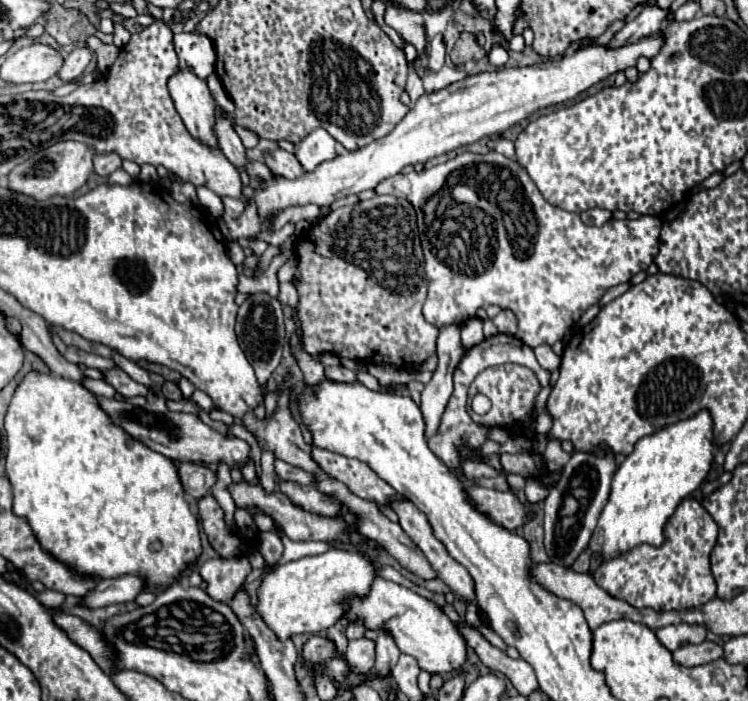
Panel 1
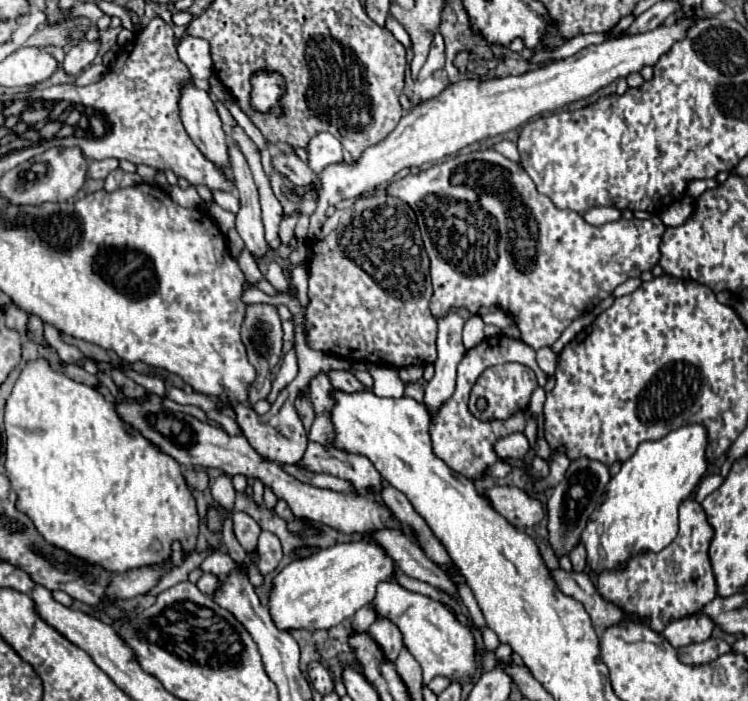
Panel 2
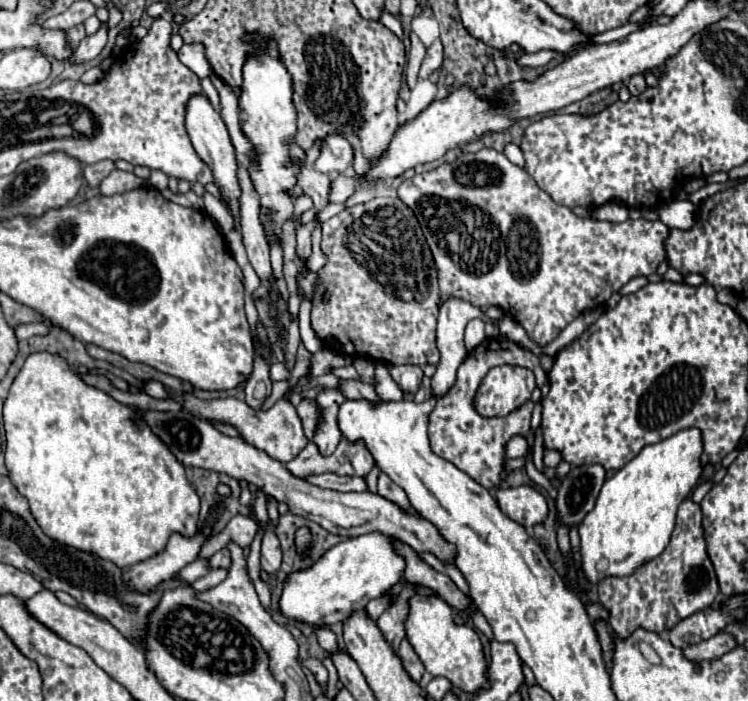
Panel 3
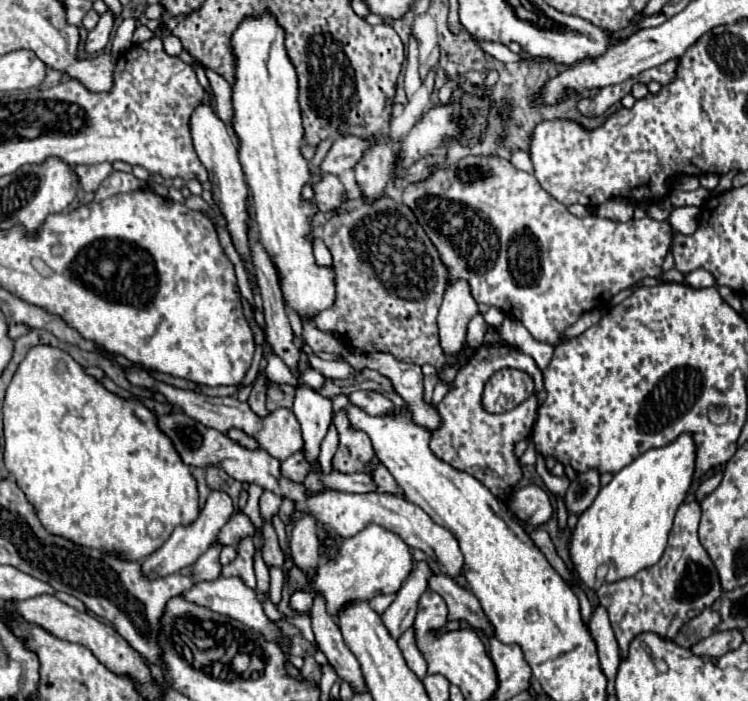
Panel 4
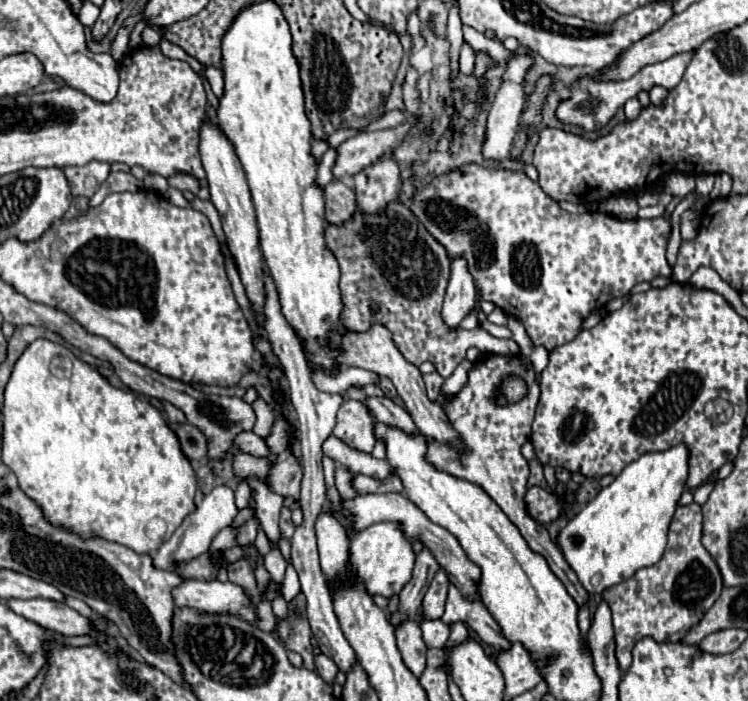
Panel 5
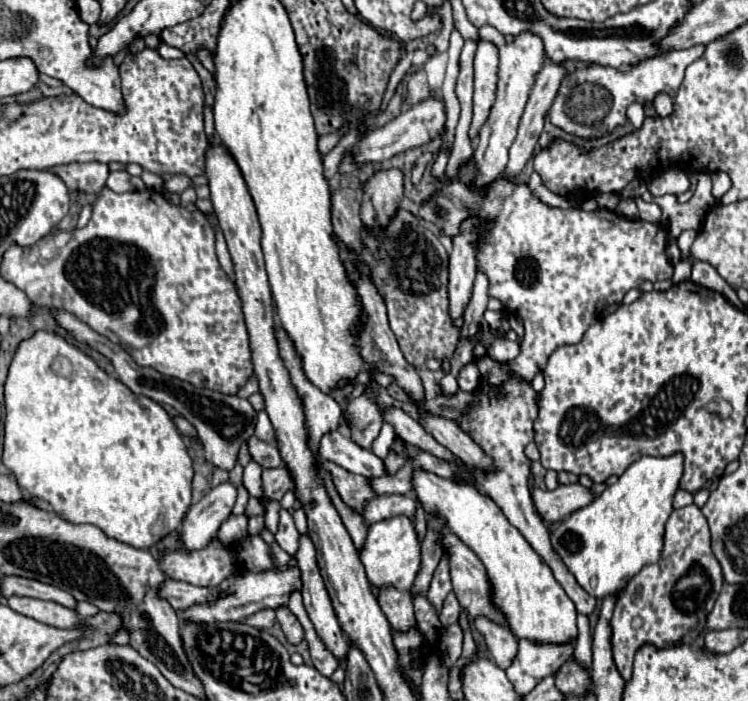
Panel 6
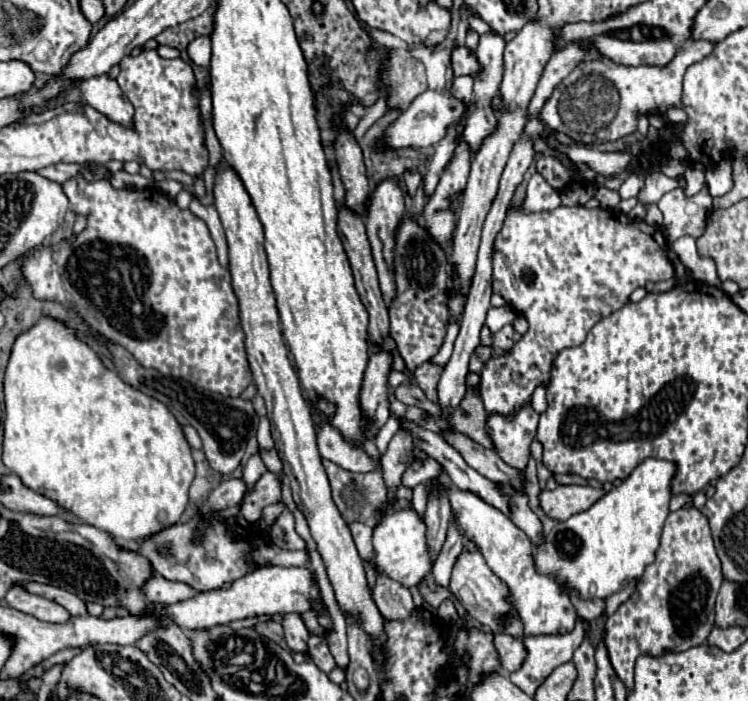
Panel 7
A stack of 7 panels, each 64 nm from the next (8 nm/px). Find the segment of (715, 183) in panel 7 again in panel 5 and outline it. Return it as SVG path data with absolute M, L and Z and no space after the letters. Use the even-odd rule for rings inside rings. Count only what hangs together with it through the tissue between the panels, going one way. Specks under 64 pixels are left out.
M716 174L716 184L714 184L714 190L710 192L710 198L716 200L716 198L726 198L732 190L732 178L730 174Z

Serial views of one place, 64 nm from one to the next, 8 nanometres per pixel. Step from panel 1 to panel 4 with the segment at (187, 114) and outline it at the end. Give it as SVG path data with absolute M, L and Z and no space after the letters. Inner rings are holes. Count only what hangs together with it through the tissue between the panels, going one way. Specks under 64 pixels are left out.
M198 104L194 108L194 114L190 116L190 134L192 134L194 150L200 158L200 162L208 168L210 182L212 182L212 194L214 194L214 200L218 202L218 206L220 206L220 210L228 222L232 242L234 242L238 254L244 260L248 260L248 272L250 272L250 276L254 276L254 268L250 262L250 250L248 250L248 234L246 234L248 232L248 228L246 228L246 222L248 222L248 210L246 210L248 186L246 186L246 180L242 174L242 166L238 162L236 138L208 104Z

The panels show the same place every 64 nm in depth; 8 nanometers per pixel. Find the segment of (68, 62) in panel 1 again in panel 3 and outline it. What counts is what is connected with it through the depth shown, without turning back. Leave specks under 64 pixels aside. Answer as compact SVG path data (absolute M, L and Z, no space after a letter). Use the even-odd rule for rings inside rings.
M102 24L100 30L94 36L86 36L78 44L78 48L74 48L74 52L70 54L68 62L74 64L74 66L78 66L78 64L84 64L84 62L94 60L102 52L102 48L106 46L106 30L108 30L108 26Z

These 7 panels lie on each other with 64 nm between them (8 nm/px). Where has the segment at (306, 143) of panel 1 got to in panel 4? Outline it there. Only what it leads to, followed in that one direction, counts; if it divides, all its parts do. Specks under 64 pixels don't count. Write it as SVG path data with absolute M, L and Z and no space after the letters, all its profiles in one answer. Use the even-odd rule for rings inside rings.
M338 136L330 146L326 158L322 160L320 170L338 176L348 168L354 168L356 162L362 158L366 146L370 146L370 142L354 136Z

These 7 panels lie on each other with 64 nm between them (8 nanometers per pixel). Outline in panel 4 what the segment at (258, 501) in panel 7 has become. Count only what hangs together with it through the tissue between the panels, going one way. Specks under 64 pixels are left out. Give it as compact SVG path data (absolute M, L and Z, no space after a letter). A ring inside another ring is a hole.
M296 452L282 462L282 474L294 482L304 482L308 472L310 472L310 462L306 462L306 456L302 452Z

